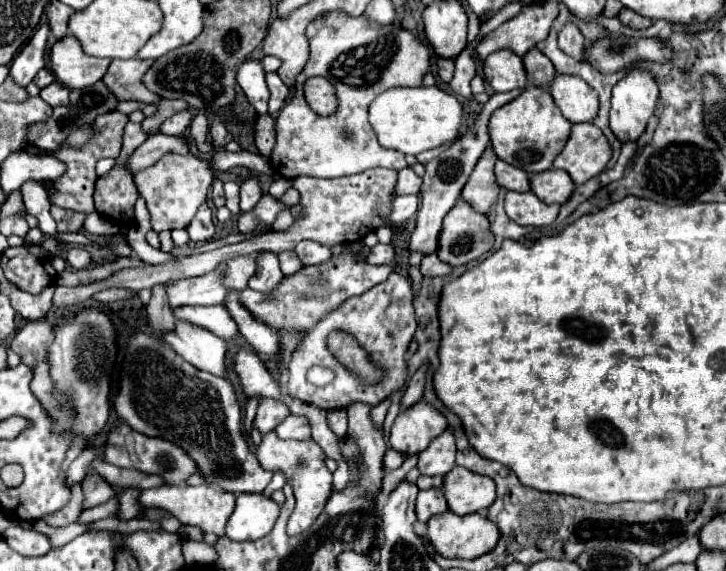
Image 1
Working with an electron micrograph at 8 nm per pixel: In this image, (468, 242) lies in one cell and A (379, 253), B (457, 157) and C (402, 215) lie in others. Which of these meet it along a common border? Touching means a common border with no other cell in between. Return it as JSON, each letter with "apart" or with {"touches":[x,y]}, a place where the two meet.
{"A":"apart","B":{"touches":[442,223]},"C":"apart"}

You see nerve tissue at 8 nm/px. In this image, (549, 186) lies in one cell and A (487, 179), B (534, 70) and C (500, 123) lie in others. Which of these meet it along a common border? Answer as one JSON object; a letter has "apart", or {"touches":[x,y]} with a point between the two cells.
{"A":"apart","B":"apart","C":{"touches":[541,171]}}

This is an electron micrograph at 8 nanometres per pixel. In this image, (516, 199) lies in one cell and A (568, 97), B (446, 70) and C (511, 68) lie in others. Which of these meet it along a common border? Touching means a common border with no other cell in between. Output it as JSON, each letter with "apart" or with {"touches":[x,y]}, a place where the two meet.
{"A":"apart","B":"apart","C":"apart"}

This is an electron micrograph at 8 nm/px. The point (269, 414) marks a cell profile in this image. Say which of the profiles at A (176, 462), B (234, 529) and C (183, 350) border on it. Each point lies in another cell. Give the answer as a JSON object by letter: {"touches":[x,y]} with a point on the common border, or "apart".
{"A":"apart","B":"apart","C":"apart"}

